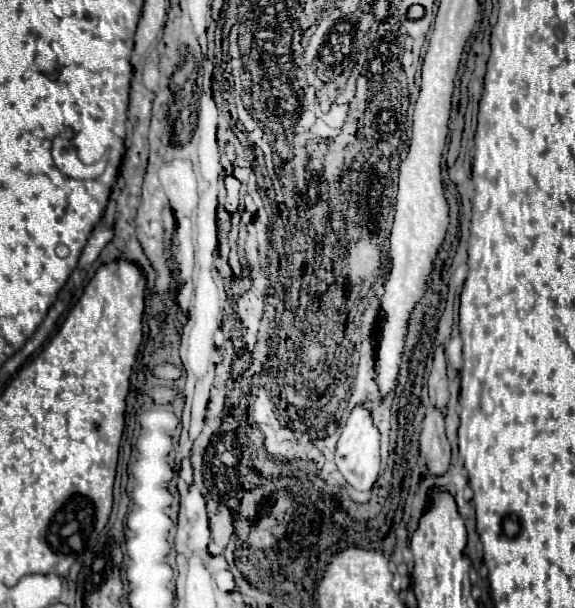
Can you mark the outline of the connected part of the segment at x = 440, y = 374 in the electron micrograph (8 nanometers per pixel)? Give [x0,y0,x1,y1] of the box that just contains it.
[428,345,448,409]

